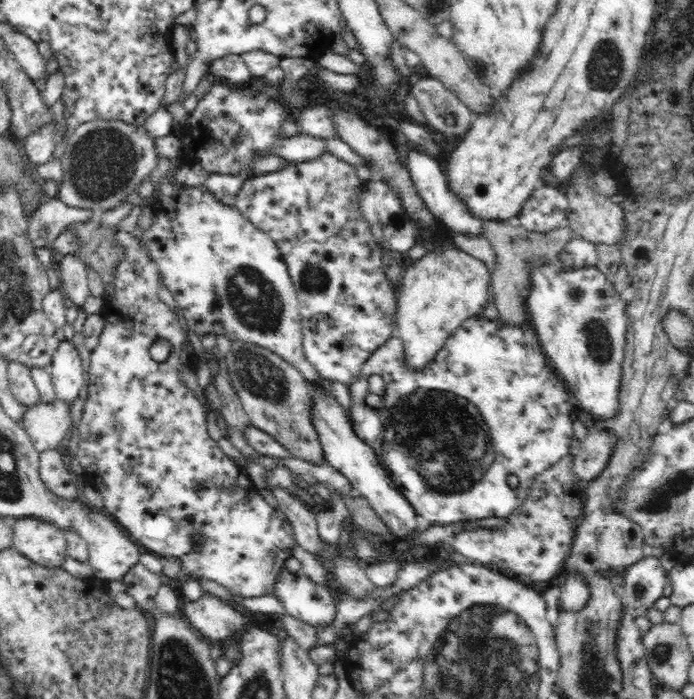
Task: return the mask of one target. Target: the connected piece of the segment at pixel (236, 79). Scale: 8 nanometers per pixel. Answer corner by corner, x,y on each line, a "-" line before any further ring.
229,54
213,60
209,66
208,76
211,80
228,82
237,88
246,88
256,79
248,70
241,55

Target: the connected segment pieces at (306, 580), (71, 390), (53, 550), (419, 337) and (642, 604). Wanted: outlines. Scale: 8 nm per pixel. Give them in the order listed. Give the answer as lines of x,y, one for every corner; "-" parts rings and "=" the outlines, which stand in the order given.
280,572
274,596
282,603
286,614
298,618
313,628
328,628
336,618
337,605
327,586
321,586
302,572
=
64,339
53,352
50,365
56,396
71,405
82,388
84,378
82,360
72,341
=
25,516
11,521
16,551
45,568
61,568
67,557
65,532
54,523
=
452,245
428,251
406,268
396,285
395,326
404,345
404,357
413,370
428,366
450,334
466,319
480,315
489,300
491,273
474,255
=
646,550
640,562
628,566
624,574
626,611
632,618
646,618
646,612
654,608
655,602
663,596
668,583
666,572
659,558
652,557

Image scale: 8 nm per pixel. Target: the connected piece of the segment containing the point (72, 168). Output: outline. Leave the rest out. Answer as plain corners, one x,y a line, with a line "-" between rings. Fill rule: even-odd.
97,119
75,124
75,129
60,159
64,178
57,191
57,198
70,207
88,208
98,214
115,209
157,168
155,141
145,126

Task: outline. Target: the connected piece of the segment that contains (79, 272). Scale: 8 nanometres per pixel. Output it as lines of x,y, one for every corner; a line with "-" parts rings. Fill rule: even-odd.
64,255
60,261
61,281
58,289
63,292
68,303
82,307
90,295
85,265
76,255

